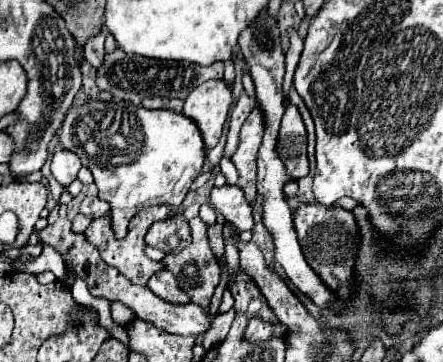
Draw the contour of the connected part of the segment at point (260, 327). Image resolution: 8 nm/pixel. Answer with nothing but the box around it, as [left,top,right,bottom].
[246,318,286,342]

